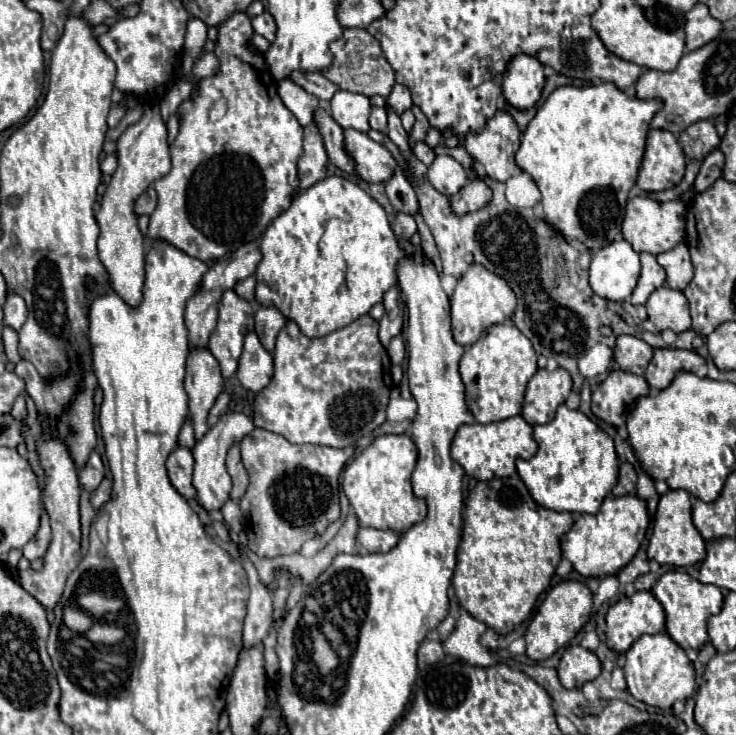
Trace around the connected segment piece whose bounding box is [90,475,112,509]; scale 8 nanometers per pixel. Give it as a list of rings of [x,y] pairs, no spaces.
[[[106,475],[102,479],[102,483],[98,485],[98,489],[92,493],[90,497],[90,503],[94,505],[94,509],[100,509],[108,499],[110,499],[110,491],[112,491],[112,479]]]

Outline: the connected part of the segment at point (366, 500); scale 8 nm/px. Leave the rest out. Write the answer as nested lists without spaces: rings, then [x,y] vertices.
[[[380,435],[350,465],[346,465],[342,489],[362,527],[404,533],[426,517],[426,503],[414,495],[410,483],[410,475],[416,467],[416,455],[416,445],[408,435]]]

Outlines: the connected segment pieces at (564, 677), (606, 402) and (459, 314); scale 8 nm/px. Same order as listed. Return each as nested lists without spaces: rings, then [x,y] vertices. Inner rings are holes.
[[[568,645],[558,665],[558,677],[566,689],[582,687],[588,681],[594,681],[600,671],[598,657],[580,645]]]
[[[614,369],[592,393],[592,413],[614,427],[620,427],[626,421],[626,409],[648,393],[650,385],[642,375]]]
[[[470,265],[468,271],[460,277],[460,281],[442,271],[441,283],[452,307],[450,315],[454,339],[464,347],[472,345],[480,337],[480,333],[486,331],[490,325],[504,323],[514,315],[514,309],[516,309],[514,291],[508,287],[508,283],[502,277],[498,277],[496,273],[490,273],[482,265]]]

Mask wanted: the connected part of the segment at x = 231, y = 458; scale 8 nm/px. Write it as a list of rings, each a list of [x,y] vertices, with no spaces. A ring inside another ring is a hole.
[[[236,441],[230,449],[228,449],[228,455],[226,455],[226,469],[232,477],[232,493],[230,497],[232,499],[240,499],[248,487],[248,473],[242,465],[242,459],[240,459],[240,443]]]

